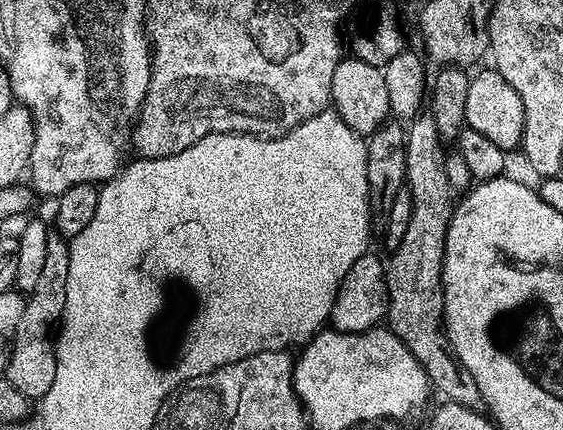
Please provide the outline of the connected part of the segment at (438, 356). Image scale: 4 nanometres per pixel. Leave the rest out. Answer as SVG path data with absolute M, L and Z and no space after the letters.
M430 115L417 116L416 120L407 126L404 143L404 158L406 159L404 180L406 188L412 196L412 214L410 215L410 227L406 227L406 235L402 235L400 242L391 250L392 262L389 260L386 265L388 283L386 321L397 339L411 351L414 359L418 359L422 371L428 377L429 386L435 392L437 389L444 401L454 401L459 405L479 410L482 402L478 383L474 383L474 375L470 375L470 371L466 371L461 365L458 355L448 341L444 327L444 244L448 234L448 225L452 222L454 190L450 187L450 179L446 179L445 154L440 153L440 148L442 148L442 142L435 129L435 121Z

